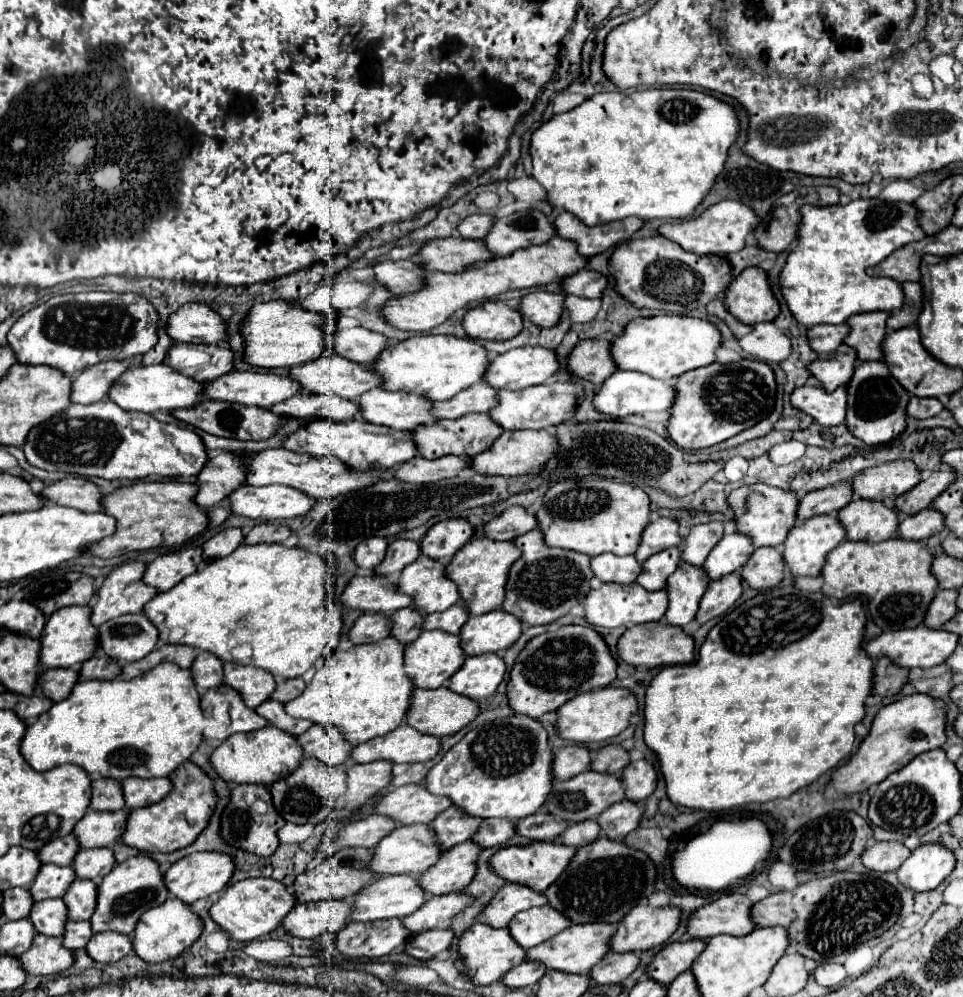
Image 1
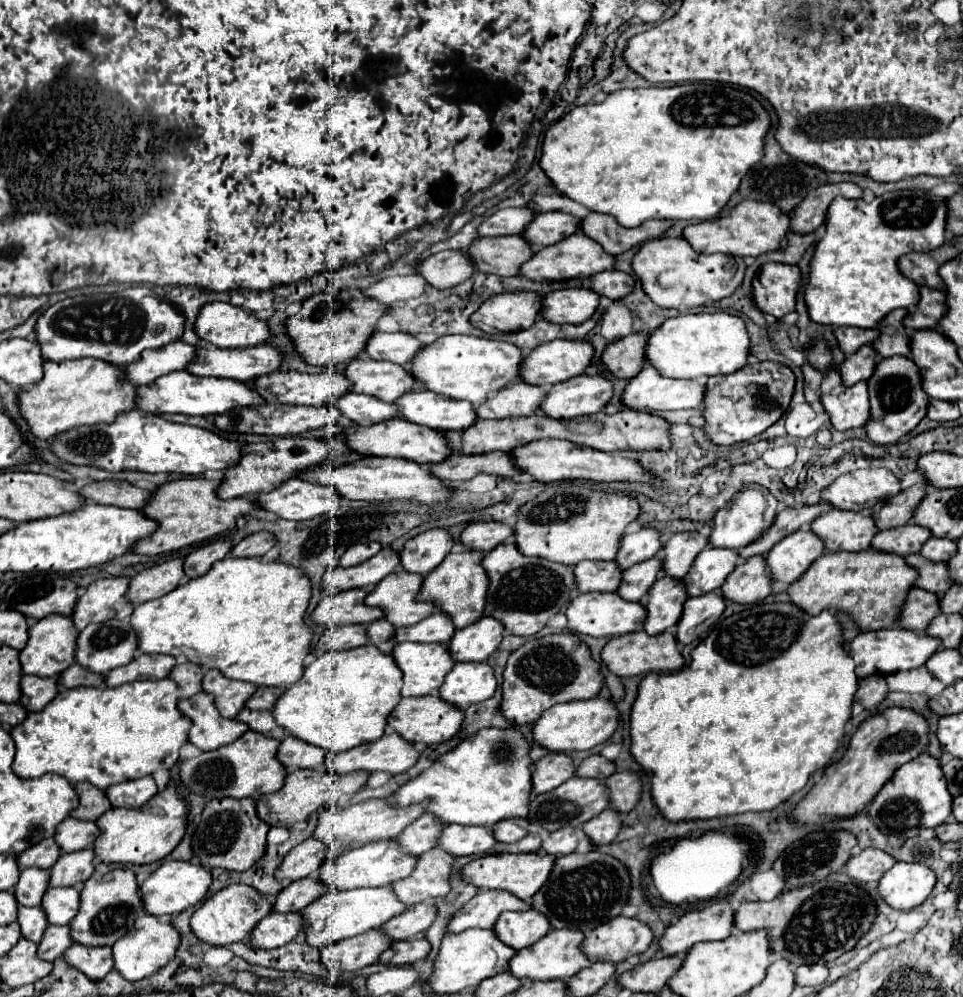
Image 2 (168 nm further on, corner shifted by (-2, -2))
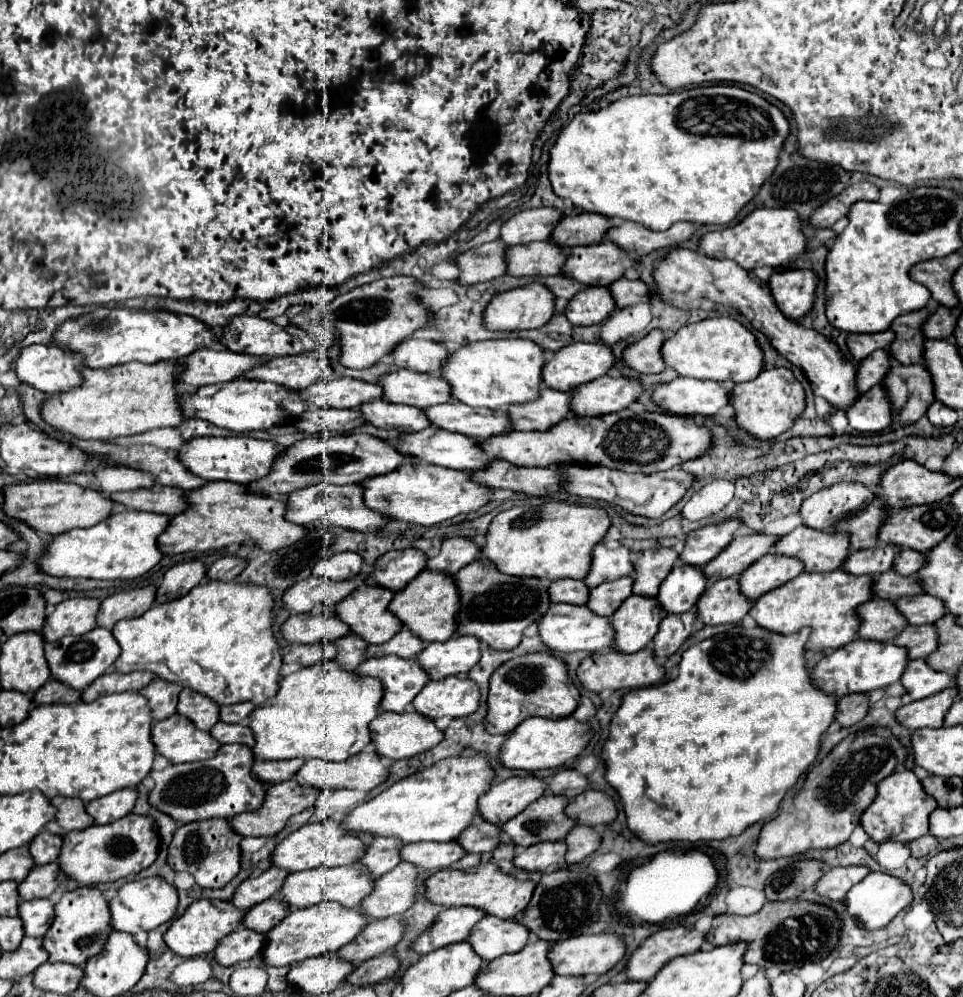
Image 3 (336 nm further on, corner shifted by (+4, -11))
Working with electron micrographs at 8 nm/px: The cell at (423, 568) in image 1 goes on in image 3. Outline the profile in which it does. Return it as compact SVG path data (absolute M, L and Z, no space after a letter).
M360 585L348 597L344 597L340 603L336 603L330 611L336 613L336 617L350 627L350 633L362 637L370 645L380 645L400 631L400 621L396 621L396 617L392 617L392 613L388 613L388 601L392 597L394 597L394 593L388 589Z

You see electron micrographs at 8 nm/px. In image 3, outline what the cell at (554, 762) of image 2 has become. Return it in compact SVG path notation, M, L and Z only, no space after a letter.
M526 775L526 777L512 777L502 783L496 783L478 799L478 813L484 821L490 823L504 823L524 811L532 801L542 797L544 781Z

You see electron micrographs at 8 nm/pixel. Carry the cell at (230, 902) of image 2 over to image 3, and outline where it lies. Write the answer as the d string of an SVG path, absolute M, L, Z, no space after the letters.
M212 899L194 901L178 919L172 919L172 925L164 935L164 943L178 957L196 957L196 955L212 953L216 941L220 937L226 937L240 925L242 915L244 913L238 911L230 901L212 901Z

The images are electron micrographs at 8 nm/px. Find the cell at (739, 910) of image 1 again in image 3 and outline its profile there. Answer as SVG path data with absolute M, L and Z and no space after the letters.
M670 927L660 929L650 935L626 961L626 979L628 981L652 981L654 973L662 969L674 957L696 953L704 943L706 933L696 931L694 927Z

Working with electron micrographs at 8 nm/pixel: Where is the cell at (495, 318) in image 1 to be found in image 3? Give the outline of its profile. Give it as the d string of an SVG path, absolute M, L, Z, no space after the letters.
M540 281L496 295L484 311L488 329L538 329L554 315L554 293Z

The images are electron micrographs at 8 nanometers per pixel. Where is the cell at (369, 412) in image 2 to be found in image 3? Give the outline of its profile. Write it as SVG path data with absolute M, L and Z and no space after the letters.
M370 401L368 405L360 407L362 413L368 417L368 423L384 429L398 429L398 431L422 431L430 427L430 419L424 417L426 413L410 407L410 405L396 405L388 401Z

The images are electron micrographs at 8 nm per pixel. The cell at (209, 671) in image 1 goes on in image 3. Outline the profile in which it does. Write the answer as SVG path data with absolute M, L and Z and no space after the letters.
M154 679L150 685L140 689L140 695L148 699L148 707L152 709L152 719L162 721L176 713L176 697L180 693L180 687L168 685L168 681Z

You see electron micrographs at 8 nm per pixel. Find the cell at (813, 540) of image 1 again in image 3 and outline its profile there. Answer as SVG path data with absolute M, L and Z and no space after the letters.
M768 553L766 557L760 557L748 569L744 569L744 573L740 573L740 593L756 601L758 597L762 597L762 593L788 583L802 571L804 565L800 565L800 561L796 561L794 557L776 557L774 553Z

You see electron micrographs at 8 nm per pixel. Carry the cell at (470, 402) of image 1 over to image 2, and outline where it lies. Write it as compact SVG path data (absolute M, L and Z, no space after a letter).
M524 382L510 384L498 390L482 406L474 408L478 418L508 418L508 416L530 416L536 414L540 402L544 400L544 390Z

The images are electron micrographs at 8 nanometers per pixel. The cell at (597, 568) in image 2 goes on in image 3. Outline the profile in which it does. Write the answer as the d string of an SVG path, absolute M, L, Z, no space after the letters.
M560 579L552 581L548 587L548 595L552 603L570 603L570 605L584 605L588 599L588 587L584 581L572 581L572 579Z

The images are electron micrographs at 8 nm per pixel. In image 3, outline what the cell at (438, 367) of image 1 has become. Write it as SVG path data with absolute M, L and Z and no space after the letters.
M492 339L478 341L454 351L452 357L444 363L442 377L448 377L454 399L472 407L504 409L508 405L528 403L540 397L544 365L544 349L532 339Z

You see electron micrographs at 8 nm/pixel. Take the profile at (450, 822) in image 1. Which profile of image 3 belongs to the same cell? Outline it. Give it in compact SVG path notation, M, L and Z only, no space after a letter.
M374 837L366 853L358 861L370 871L372 877L380 877L400 863L400 847L402 845L396 845L396 841L384 841L384 837Z

